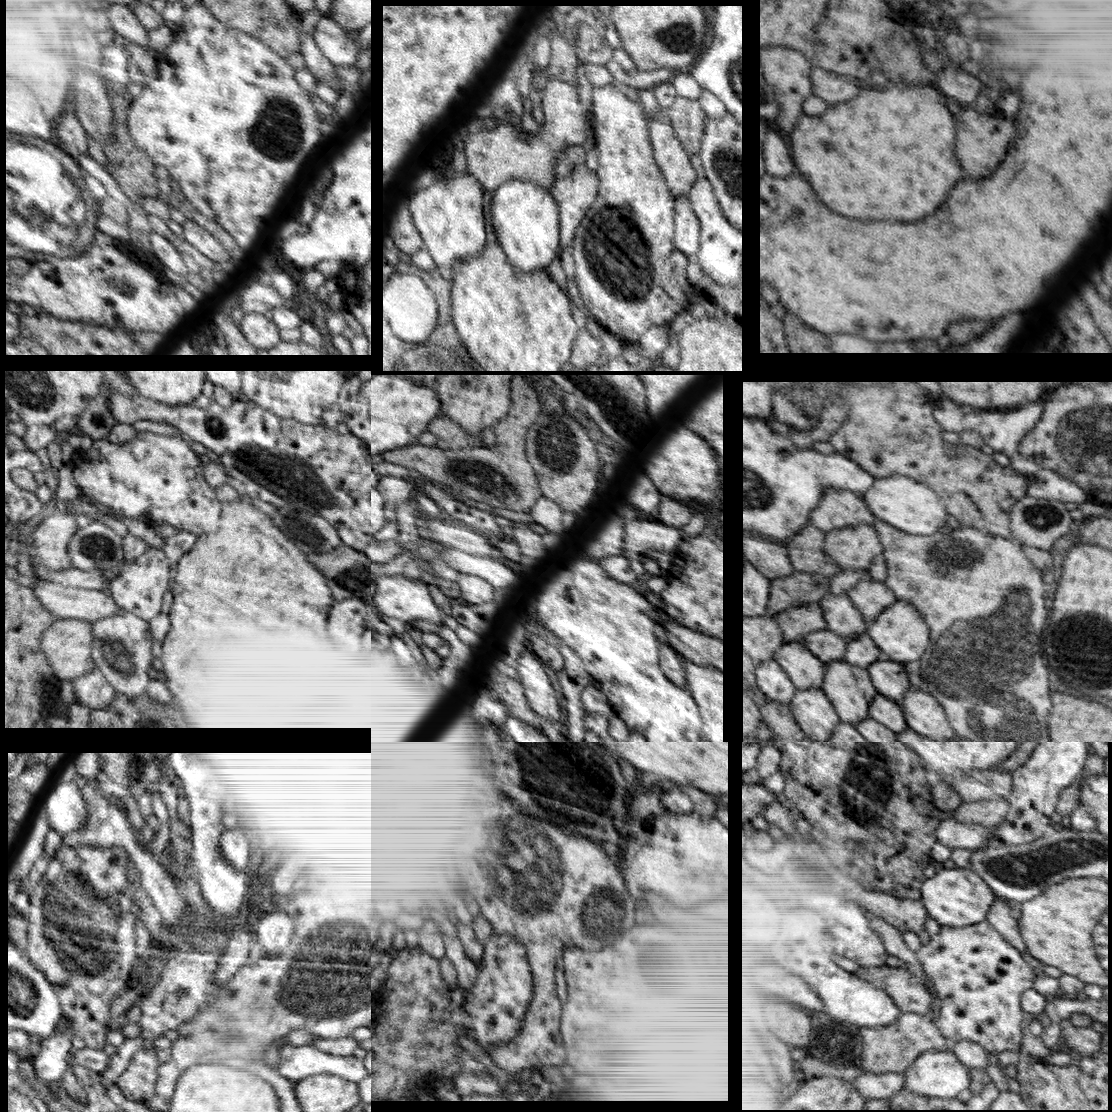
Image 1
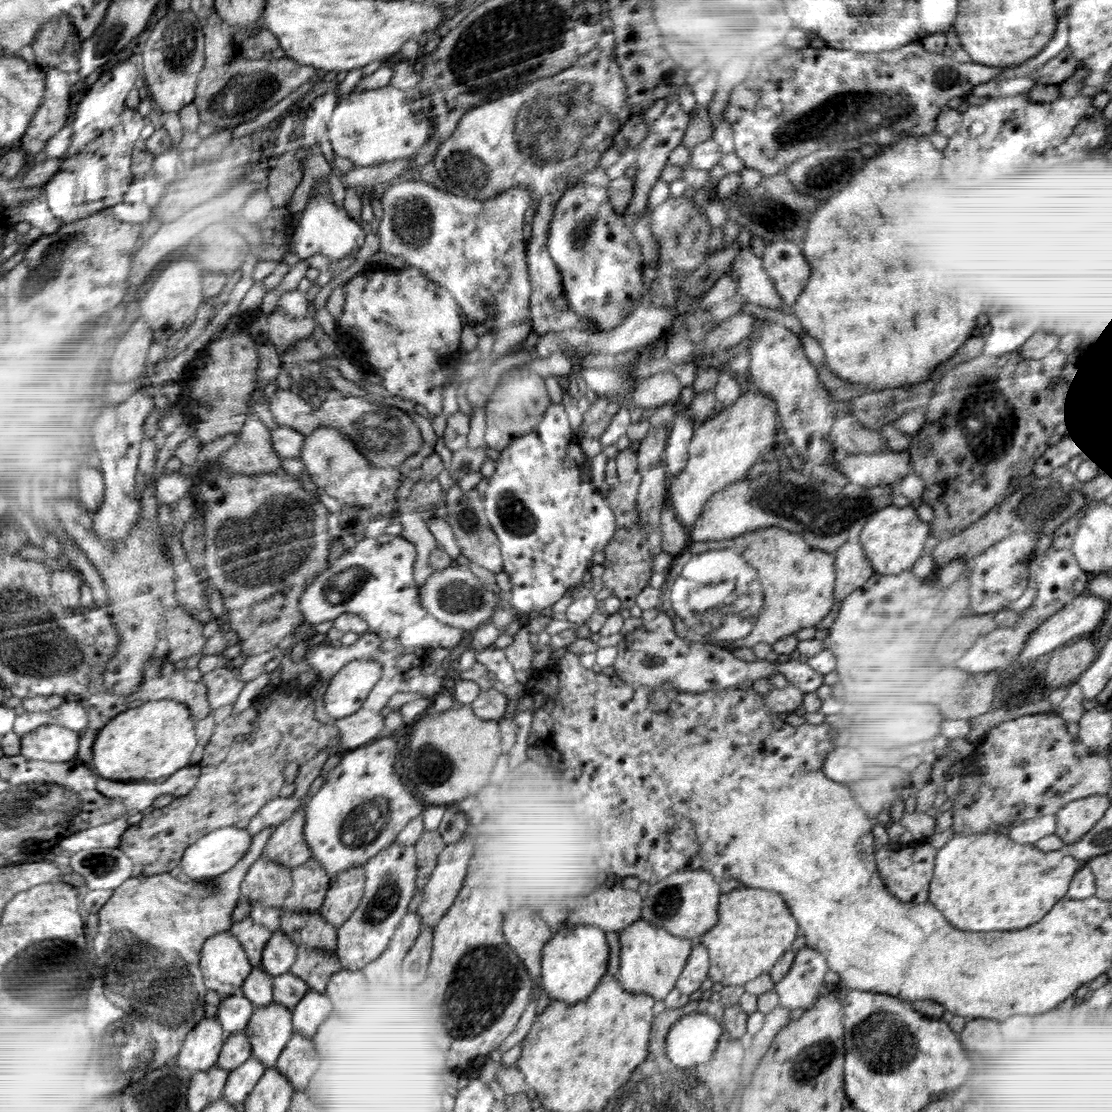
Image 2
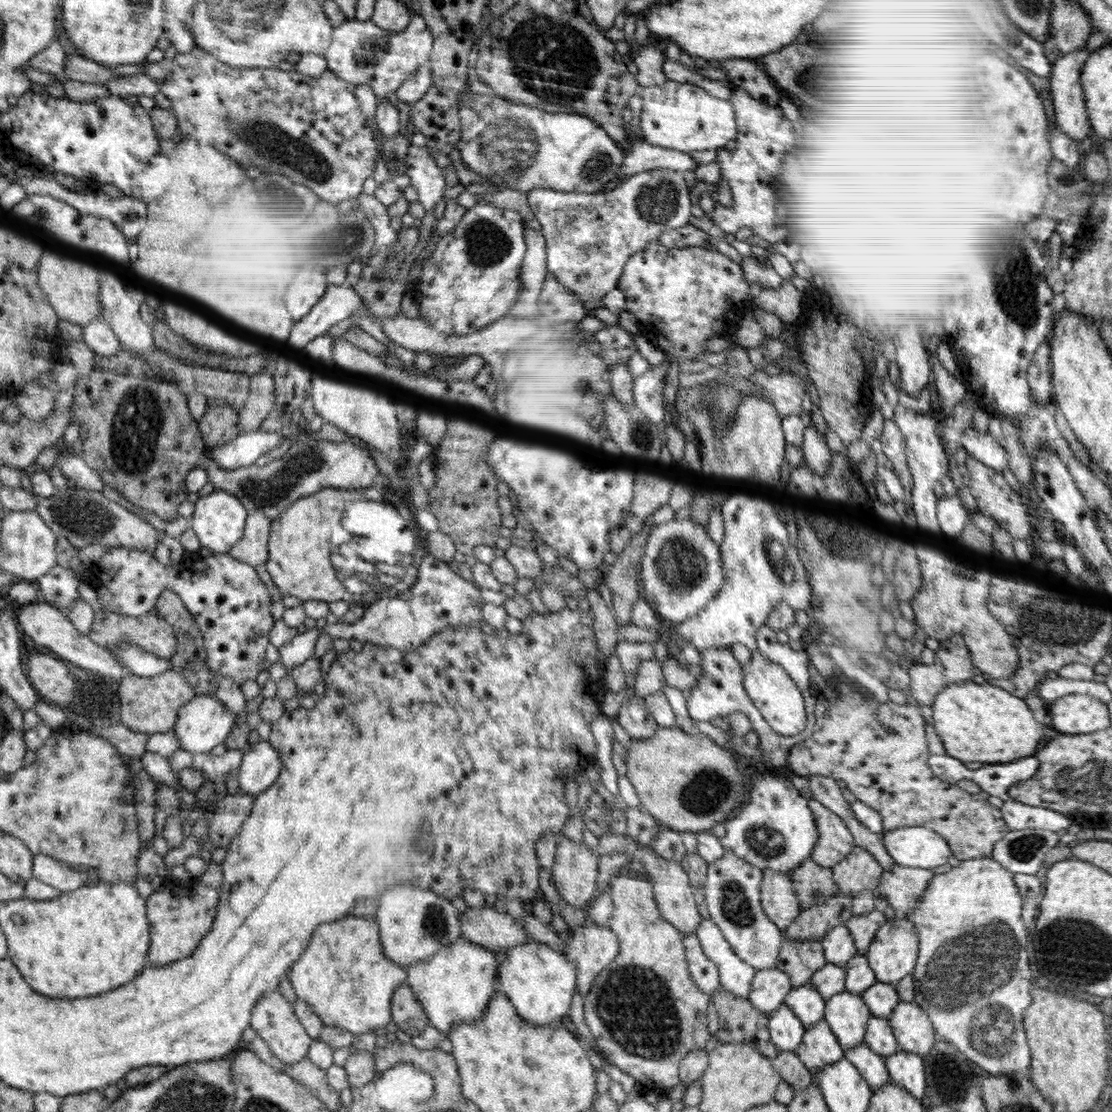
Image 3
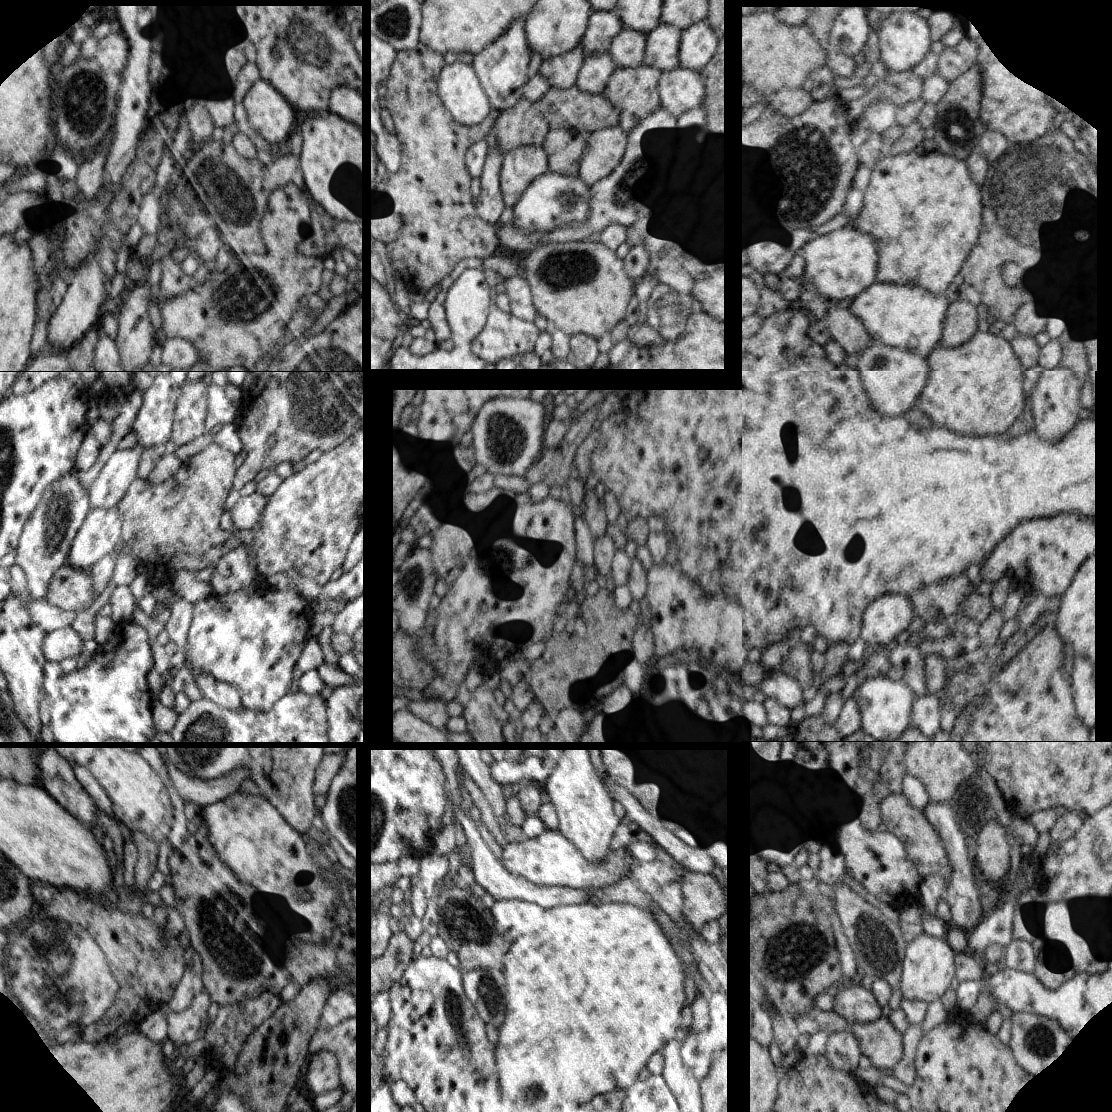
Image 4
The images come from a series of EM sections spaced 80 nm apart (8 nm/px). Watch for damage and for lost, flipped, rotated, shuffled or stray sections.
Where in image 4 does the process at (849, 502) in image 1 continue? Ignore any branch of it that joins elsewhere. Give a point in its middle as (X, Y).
(521, 167)

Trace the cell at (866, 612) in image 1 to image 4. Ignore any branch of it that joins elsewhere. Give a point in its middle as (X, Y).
(562, 71)

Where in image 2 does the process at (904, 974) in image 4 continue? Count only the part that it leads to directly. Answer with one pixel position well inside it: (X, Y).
(1103, 538)

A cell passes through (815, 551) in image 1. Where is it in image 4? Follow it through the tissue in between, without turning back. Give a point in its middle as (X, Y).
(565, 145)

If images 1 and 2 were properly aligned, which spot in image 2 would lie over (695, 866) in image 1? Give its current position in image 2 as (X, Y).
(375, 134)

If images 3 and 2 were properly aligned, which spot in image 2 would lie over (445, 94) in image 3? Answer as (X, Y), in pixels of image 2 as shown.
(637, 57)

